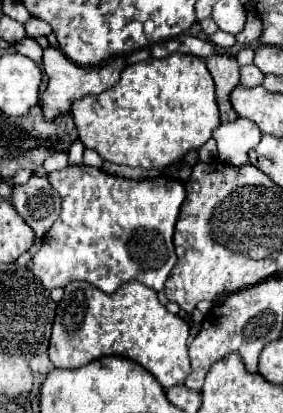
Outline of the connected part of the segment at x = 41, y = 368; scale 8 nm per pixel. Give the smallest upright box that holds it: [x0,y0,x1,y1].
[30,354,54,374]

